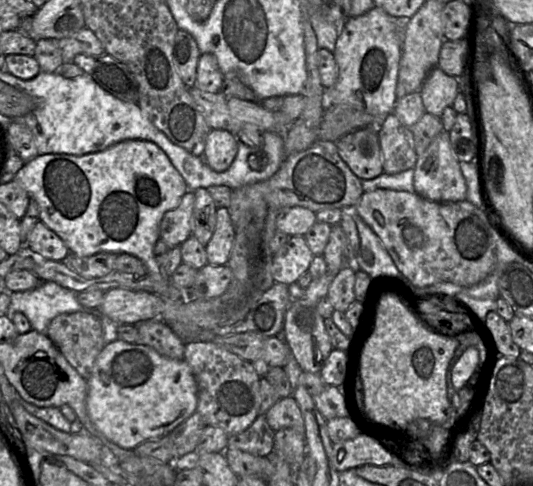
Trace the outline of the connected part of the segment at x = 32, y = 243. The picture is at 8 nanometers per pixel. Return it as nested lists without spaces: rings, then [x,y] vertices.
[[[38,221],[27,236],[26,246],[46,259],[63,261],[70,253],[63,240],[43,222]]]

